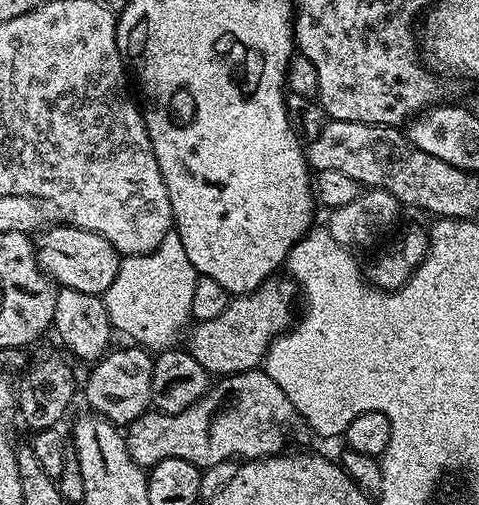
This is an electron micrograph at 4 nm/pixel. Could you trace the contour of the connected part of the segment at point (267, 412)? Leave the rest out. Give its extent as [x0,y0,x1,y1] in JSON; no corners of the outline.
[124,370,312,470]

